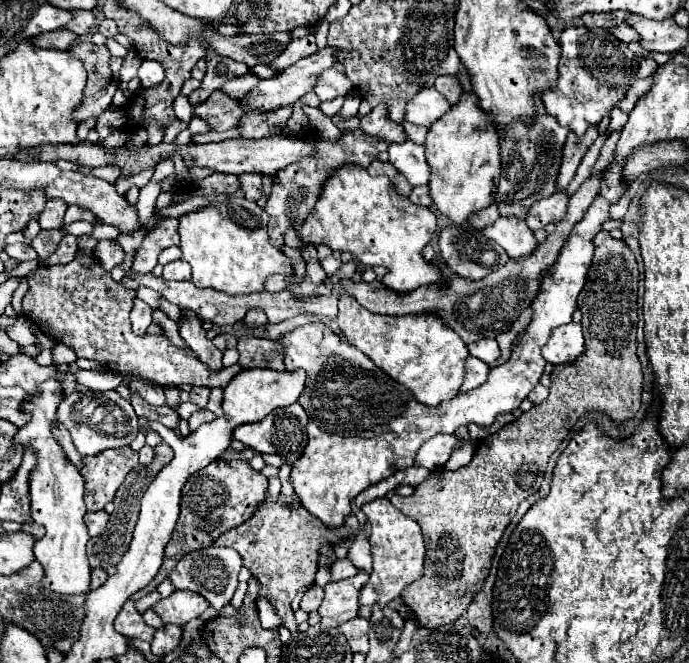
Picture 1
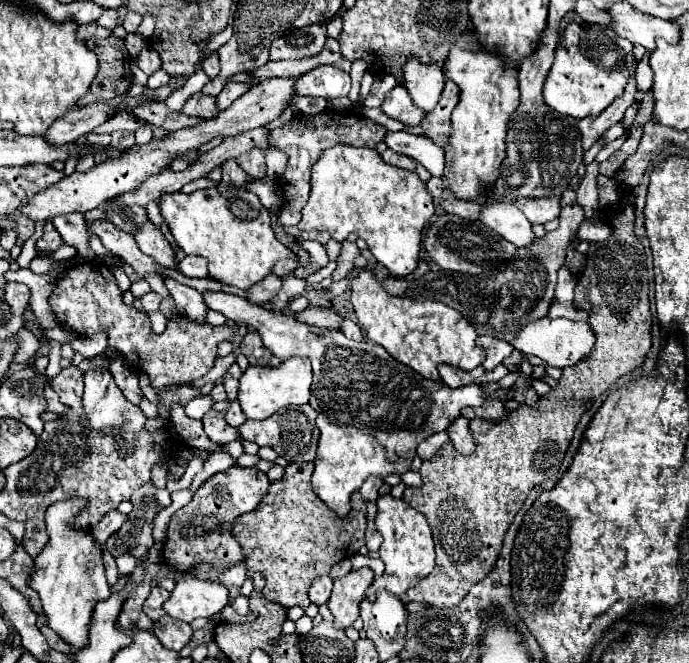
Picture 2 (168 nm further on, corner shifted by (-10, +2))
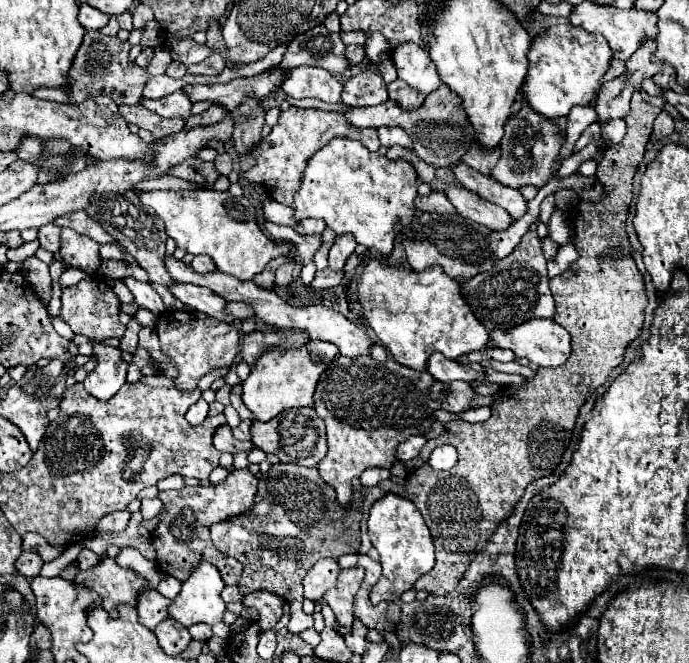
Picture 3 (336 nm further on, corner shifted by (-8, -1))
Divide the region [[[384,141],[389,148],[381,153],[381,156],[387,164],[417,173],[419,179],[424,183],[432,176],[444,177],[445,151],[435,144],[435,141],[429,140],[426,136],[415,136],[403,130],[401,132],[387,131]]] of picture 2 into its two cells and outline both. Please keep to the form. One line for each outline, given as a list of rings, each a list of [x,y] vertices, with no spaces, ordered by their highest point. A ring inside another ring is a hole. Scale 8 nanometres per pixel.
[[[403,130],[401,132],[387,131],[384,141],[388,149],[416,160],[433,177],[444,177],[445,151],[435,144],[435,141]]]
[[[391,149],[385,150],[385,152],[381,153],[383,160],[392,166],[398,166],[399,168],[403,168],[404,170],[409,170],[417,173],[419,179],[424,183],[430,180],[432,174],[422,164],[416,162],[409,158],[409,156],[405,156],[404,154],[399,154],[398,152],[393,152]]]

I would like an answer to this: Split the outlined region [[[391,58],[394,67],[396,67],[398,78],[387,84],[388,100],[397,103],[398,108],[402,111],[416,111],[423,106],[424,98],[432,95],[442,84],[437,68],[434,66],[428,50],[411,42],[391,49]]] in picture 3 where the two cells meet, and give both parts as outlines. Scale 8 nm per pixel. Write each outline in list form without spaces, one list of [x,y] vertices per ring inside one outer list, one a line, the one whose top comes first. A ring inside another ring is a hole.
[[[409,42],[394,47],[391,49],[391,58],[398,79],[405,81],[422,98],[428,98],[442,84],[428,50],[420,45]]]
[[[397,78],[392,83],[387,84],[387,94],[388,100],[397,103],[398,108],[402,111],[412,112],[423,106],[424,98],[402,79]]]

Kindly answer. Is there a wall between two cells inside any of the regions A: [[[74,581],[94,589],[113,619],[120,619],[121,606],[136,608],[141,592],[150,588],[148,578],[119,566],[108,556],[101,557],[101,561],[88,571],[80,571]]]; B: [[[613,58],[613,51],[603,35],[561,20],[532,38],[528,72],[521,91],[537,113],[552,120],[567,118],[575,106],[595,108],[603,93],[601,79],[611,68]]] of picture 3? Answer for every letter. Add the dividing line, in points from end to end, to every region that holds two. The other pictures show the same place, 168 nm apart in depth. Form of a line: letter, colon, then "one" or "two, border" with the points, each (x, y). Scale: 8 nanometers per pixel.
A: one
B: one

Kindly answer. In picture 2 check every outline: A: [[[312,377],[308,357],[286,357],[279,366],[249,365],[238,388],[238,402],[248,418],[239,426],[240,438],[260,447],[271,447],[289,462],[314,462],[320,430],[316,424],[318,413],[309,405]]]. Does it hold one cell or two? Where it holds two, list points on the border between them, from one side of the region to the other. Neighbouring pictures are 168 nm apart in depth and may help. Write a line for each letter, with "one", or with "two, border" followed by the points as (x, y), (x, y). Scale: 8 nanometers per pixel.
A: two, border (308, 403), (283, 406), (262, 420), (248, 419)

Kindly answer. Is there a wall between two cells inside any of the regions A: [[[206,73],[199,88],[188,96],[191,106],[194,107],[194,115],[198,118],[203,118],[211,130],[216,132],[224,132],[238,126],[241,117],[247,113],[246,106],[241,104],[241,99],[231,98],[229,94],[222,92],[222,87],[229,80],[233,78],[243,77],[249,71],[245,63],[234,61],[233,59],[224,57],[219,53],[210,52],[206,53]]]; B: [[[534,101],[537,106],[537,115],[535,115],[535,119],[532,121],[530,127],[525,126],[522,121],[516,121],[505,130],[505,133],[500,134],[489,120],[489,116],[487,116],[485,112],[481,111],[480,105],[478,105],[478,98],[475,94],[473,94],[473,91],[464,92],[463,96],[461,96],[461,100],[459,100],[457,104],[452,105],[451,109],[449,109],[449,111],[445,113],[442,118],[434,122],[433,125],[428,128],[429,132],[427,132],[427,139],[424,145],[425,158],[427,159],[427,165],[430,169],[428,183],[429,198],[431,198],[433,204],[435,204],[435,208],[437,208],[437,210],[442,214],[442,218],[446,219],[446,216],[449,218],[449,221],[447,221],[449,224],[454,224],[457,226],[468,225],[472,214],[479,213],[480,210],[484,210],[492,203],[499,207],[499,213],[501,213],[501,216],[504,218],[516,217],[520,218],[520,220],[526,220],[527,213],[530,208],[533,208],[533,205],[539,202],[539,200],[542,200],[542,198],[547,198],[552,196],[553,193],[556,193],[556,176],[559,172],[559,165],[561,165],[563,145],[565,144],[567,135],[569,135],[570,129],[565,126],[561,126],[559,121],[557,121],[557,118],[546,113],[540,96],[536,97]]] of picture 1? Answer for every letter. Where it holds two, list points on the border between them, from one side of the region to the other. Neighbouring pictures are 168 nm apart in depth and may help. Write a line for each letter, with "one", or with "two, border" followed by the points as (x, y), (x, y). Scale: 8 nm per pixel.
A: two, border (221, 90), (216, 89), (204, 101), (199, 102), (194, 107)
B: two, border (501, 134), (499, 137), (500, 173), (496, 187), (492, 191), (493, 202)

